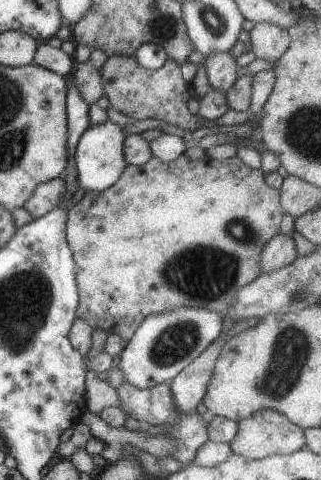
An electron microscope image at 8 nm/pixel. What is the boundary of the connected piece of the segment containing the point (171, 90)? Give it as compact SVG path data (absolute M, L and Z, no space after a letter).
M113 54L106 58L103 65L99 66L100 70L100 82L104 96L115 111L130 117L133 121L138 119L159 119L175 127L184 129L193 129L197 125L195 117L188 110L188 101L191 99L191 87L190 83L183 79L181 73L181 64L174 62L172 59L167 58L165 63L159 67L159 69L148 70L141 67L136 63L136 59L133 56L122 56Z

